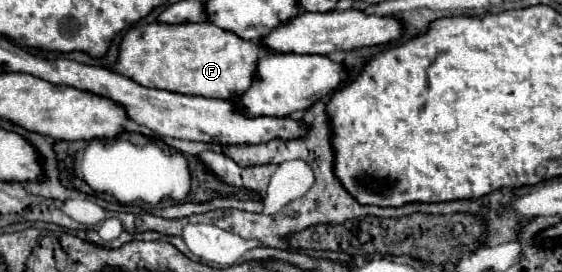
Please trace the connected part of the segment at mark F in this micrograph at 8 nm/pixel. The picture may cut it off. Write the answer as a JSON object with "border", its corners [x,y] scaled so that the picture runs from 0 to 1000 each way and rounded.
{"border":[[[269,85],[237,99],[215,151],[212,224],[201,261],[254,320],[297,327],[326,349],[422,364],[457,298],[457,232],[479,180],[464,151],[440,151],[383,85]]]}

